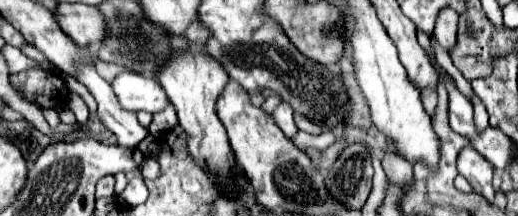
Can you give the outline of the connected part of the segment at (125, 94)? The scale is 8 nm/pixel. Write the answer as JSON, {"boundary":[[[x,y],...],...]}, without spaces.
{"boundary":[[[119,73],[111,81],[111,87],[115,91],[115,97],[127,111],[155,113],[169,103],[167,95],[155,79],[137,73]]]}

